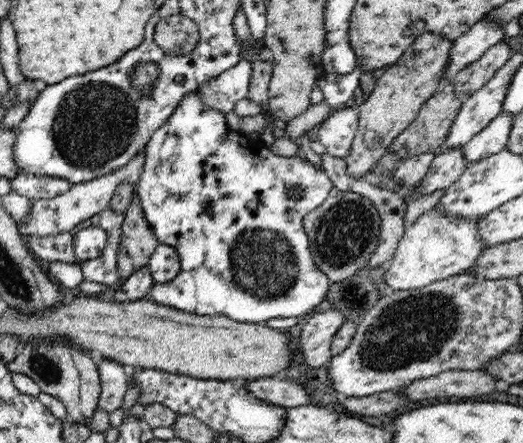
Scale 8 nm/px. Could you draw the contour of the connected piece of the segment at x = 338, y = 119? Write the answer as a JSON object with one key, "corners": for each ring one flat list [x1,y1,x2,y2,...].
{"corners":[[357,107,335,110,332,115,322,121,319,127,318,141,323,144,327,154,345,158,354,141,359,121]]}

